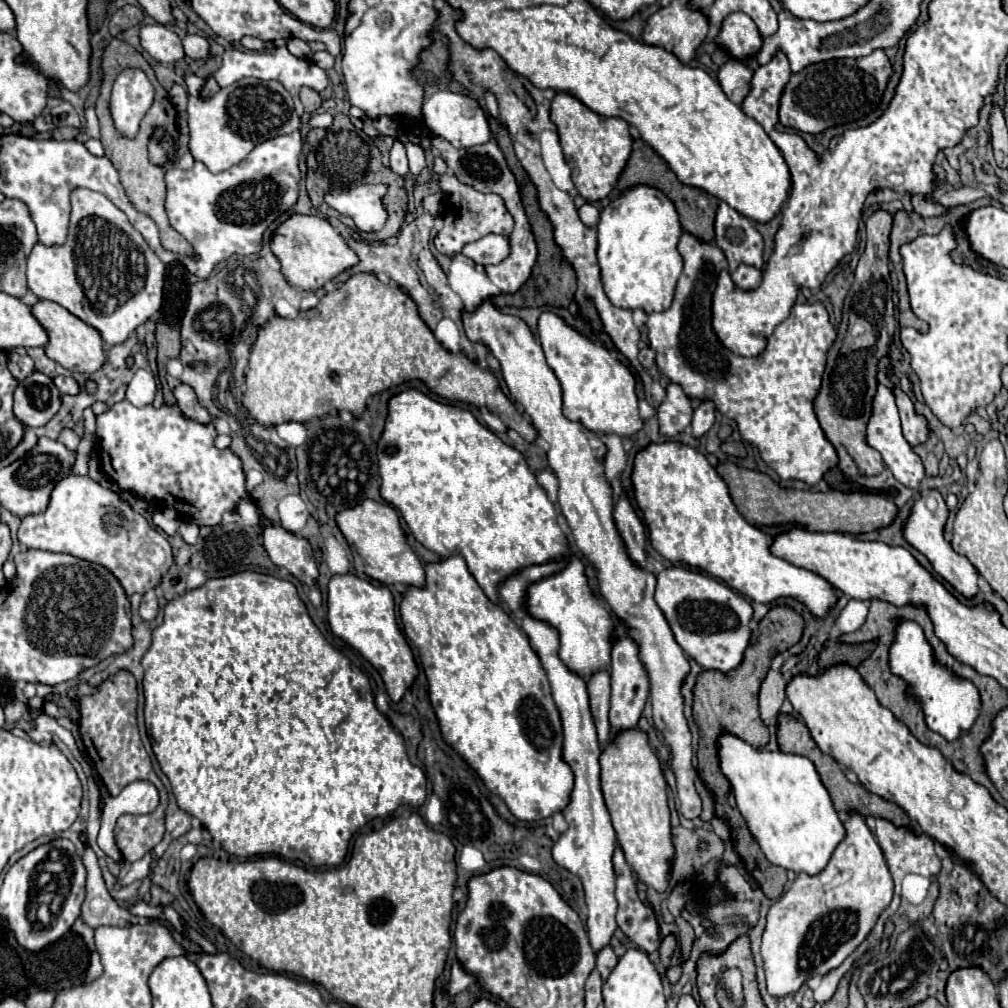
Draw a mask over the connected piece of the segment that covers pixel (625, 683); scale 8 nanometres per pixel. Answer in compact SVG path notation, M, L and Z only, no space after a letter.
M618 623L618 627L616 627L616 637L618 637L618 641L612 649L612 671L610 671L610 677L612 677L610 733L612 735L616 735L624 729L638 727L638 719L642 717L642 711L644 711L644 705L648 699L648 689L650 689L648 675L644 671L644 665L638 659L638 647L636 647L636 643L632 643L628 629L622 623Z

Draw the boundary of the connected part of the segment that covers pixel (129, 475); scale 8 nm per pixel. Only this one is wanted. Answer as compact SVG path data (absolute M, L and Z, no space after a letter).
M120 401L106 413L98 415L96 437L102 471L112 481L116 481L122 489L136 493L144 501L162 501L164 505L176 509L182 517L194 519L198 525L218 525L224 511L234 507L240 499L248 497L242 461L230 449L220 451L214 447L216 429L212 423L204 427L192 423L190 419L184 419L178 405L162 405L160 409L156 409L152 405L134 407L128 401Z

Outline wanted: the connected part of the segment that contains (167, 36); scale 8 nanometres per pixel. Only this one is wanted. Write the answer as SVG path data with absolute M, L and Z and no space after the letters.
M144 25L140 31L142 47L160 63L176 63L184 59L182 39L166 25Z

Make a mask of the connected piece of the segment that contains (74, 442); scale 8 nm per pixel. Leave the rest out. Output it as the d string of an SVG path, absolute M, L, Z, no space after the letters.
M64 429L64 431L60 433L58 441L60 441L60 443L64 443L72 453L76 453L76 447L78 447L78 443L80 443L78 435L76 435L72 429Z

